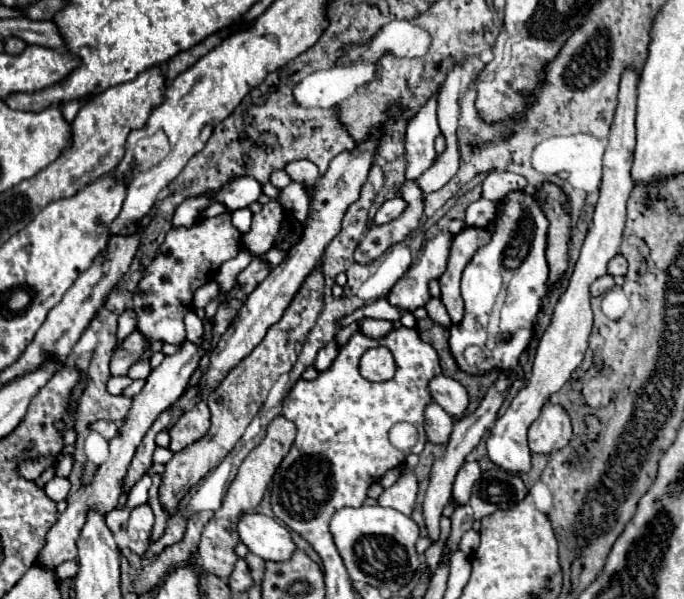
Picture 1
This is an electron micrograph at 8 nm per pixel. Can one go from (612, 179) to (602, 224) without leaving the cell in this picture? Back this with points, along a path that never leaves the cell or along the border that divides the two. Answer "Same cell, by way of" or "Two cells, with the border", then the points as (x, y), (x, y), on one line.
Same cell, by way of (605, 202)

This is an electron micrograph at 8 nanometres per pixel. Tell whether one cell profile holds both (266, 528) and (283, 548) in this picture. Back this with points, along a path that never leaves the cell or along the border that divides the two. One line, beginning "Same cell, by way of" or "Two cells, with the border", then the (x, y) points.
Same cell, by way of (274, 538)

